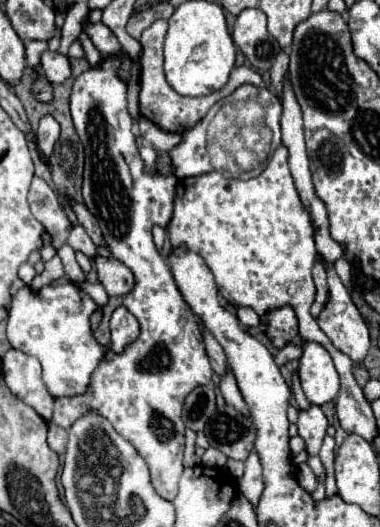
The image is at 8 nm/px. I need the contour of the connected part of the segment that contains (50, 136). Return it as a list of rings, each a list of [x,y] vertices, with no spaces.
[[[50,115],[42,117],[40,119],[40,129],[38,129],[38,149],[40,149],[44,159],[50,159],[58,137],[60,137],[58,121],[54,117],[50,117]]]

